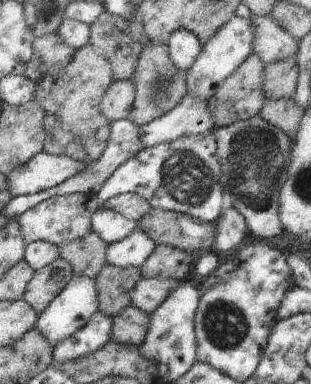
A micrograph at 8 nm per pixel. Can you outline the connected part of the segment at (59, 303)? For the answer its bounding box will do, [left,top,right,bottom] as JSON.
[36,275,98,346]

